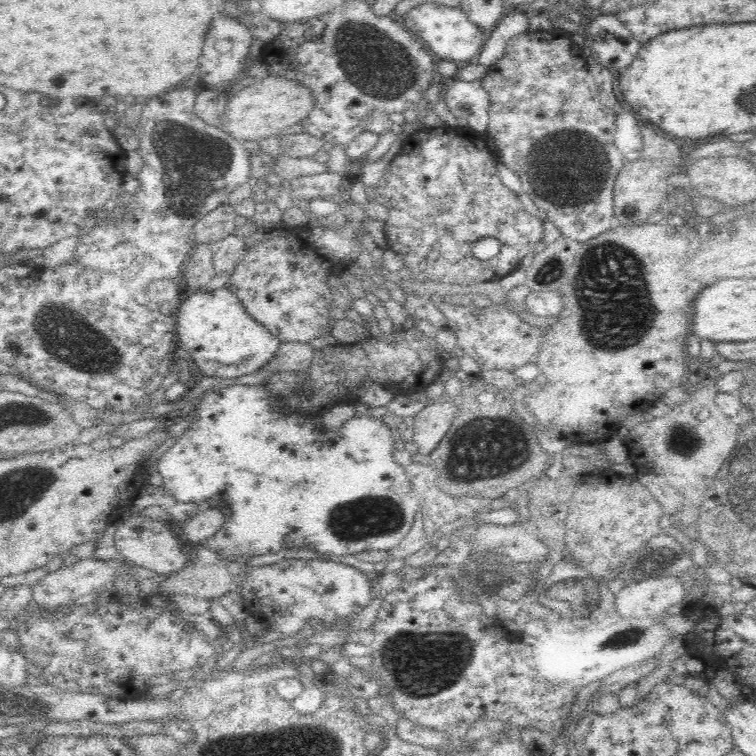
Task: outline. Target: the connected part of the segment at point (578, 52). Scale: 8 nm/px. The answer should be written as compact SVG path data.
M535 20L529 31L521 29L506 42L504 56L481 80L490 97L485 134L498 162L503 162L522 180L523 197L529 206L552 221L561 230L561 236L580 244L608 232L617 223L614 182L626 163L614 142L616 113L600 103L596 81L588 71L589 60L577 37Z

